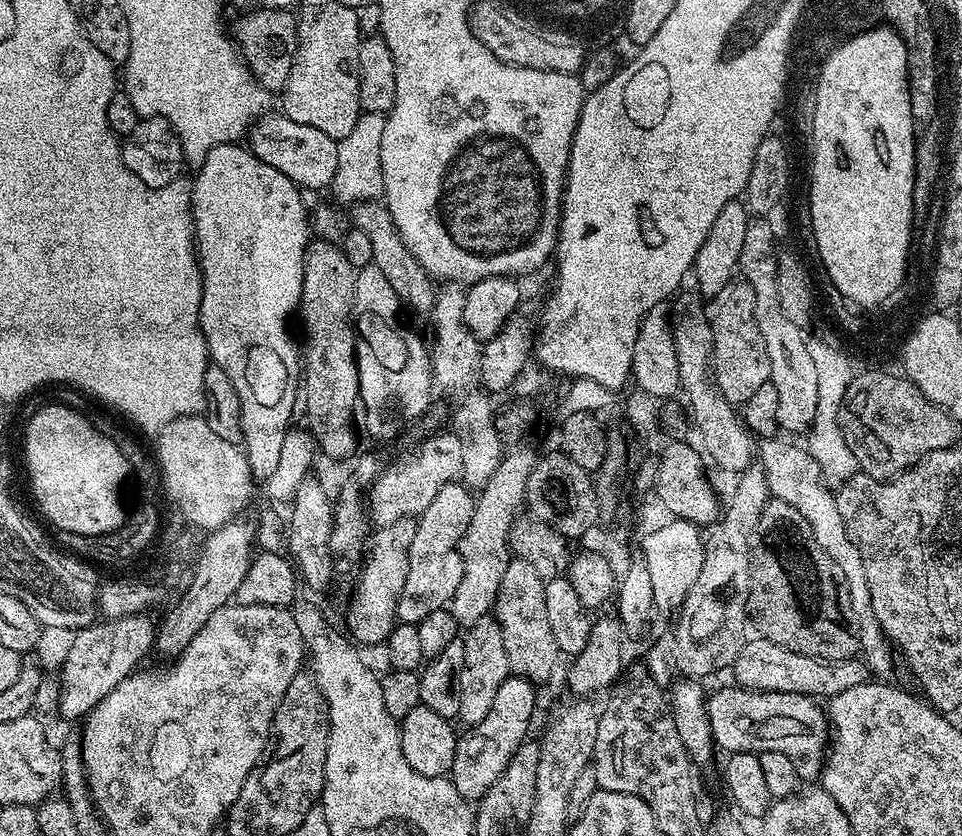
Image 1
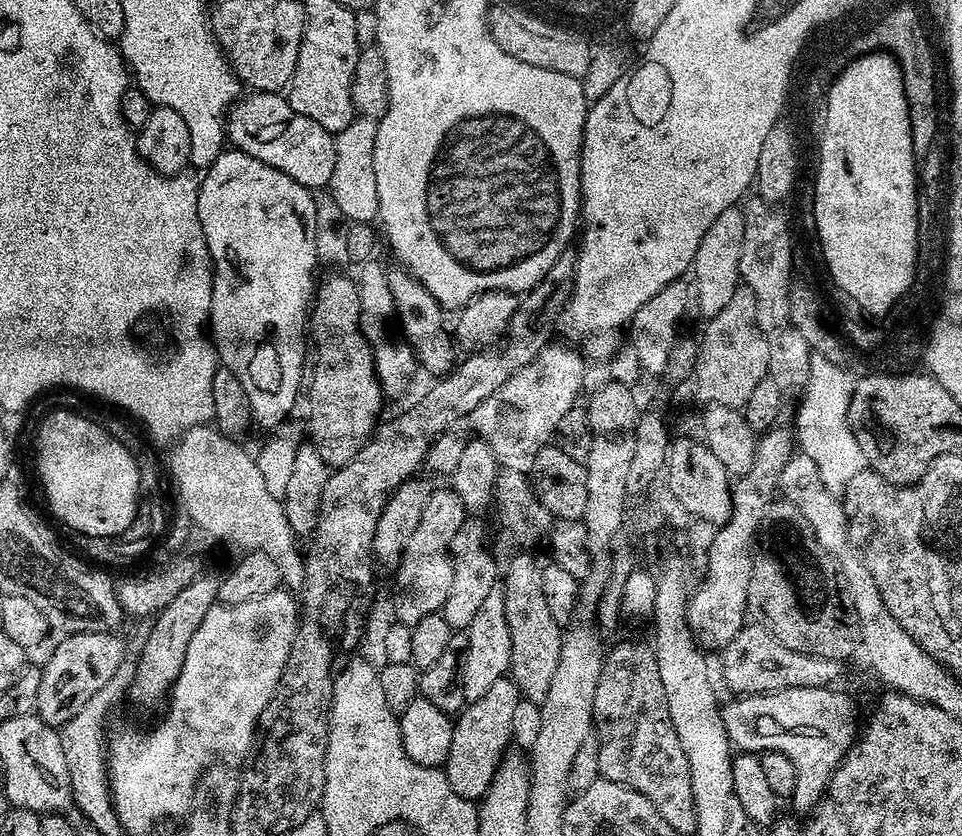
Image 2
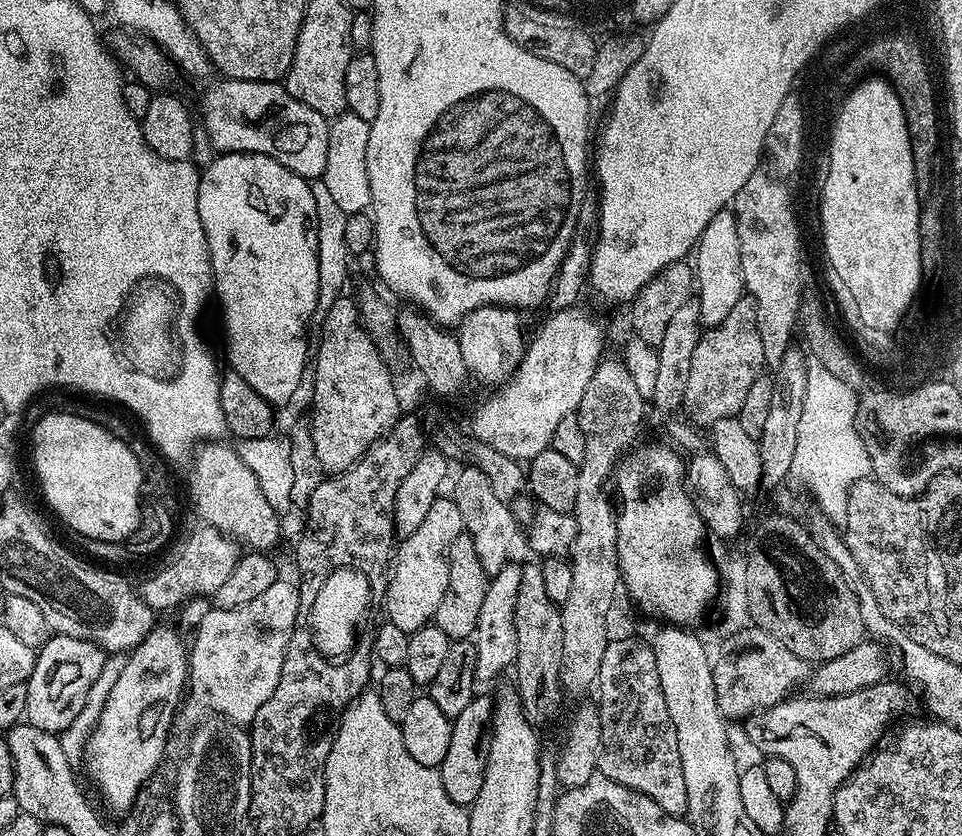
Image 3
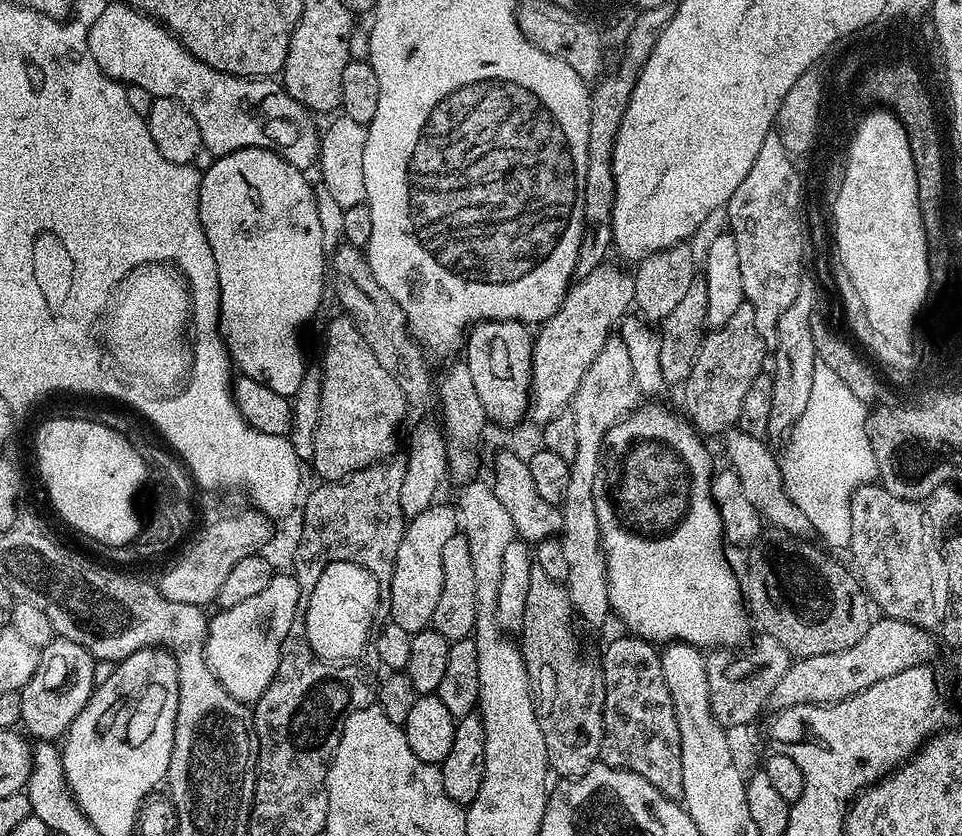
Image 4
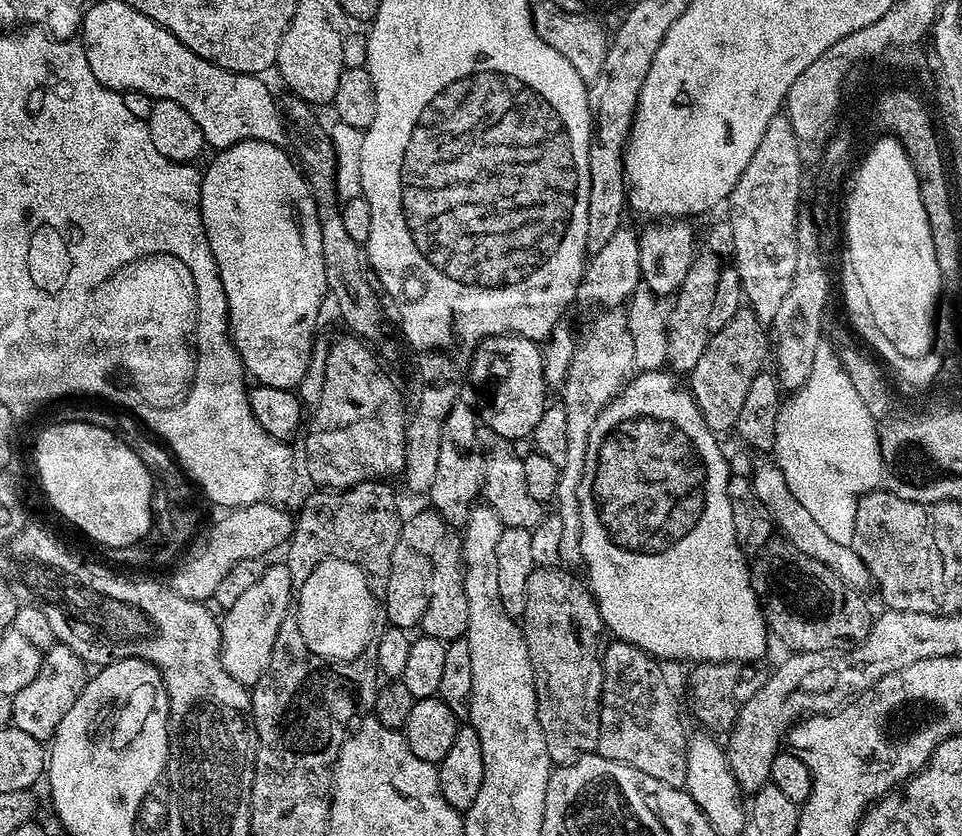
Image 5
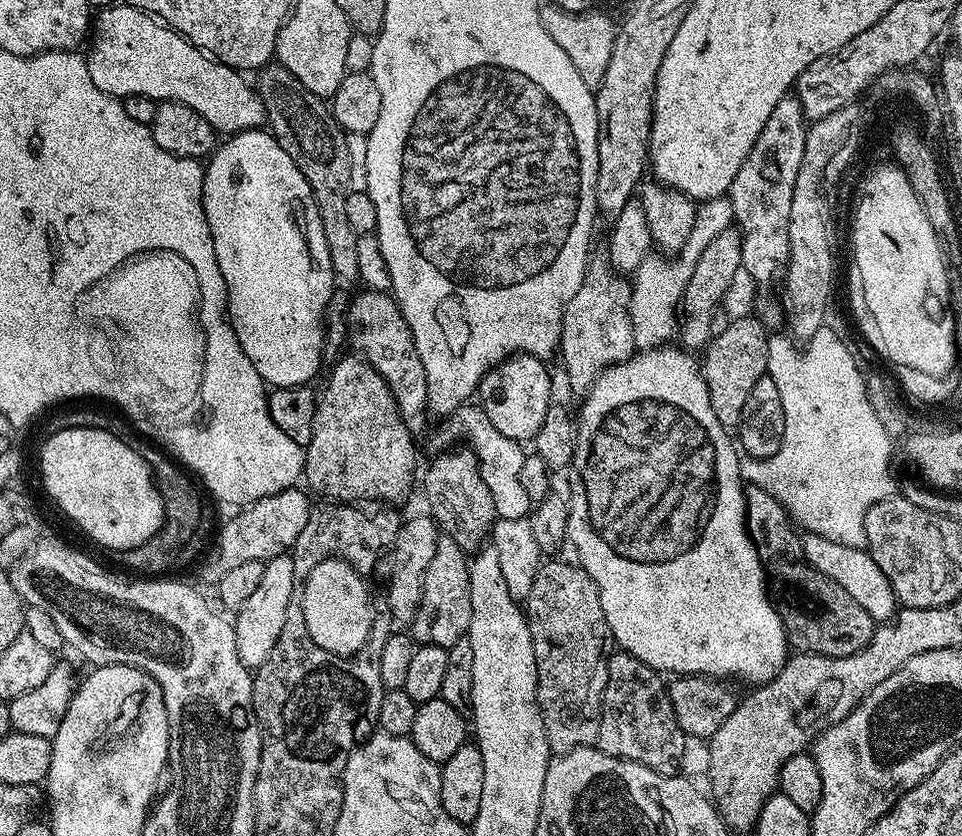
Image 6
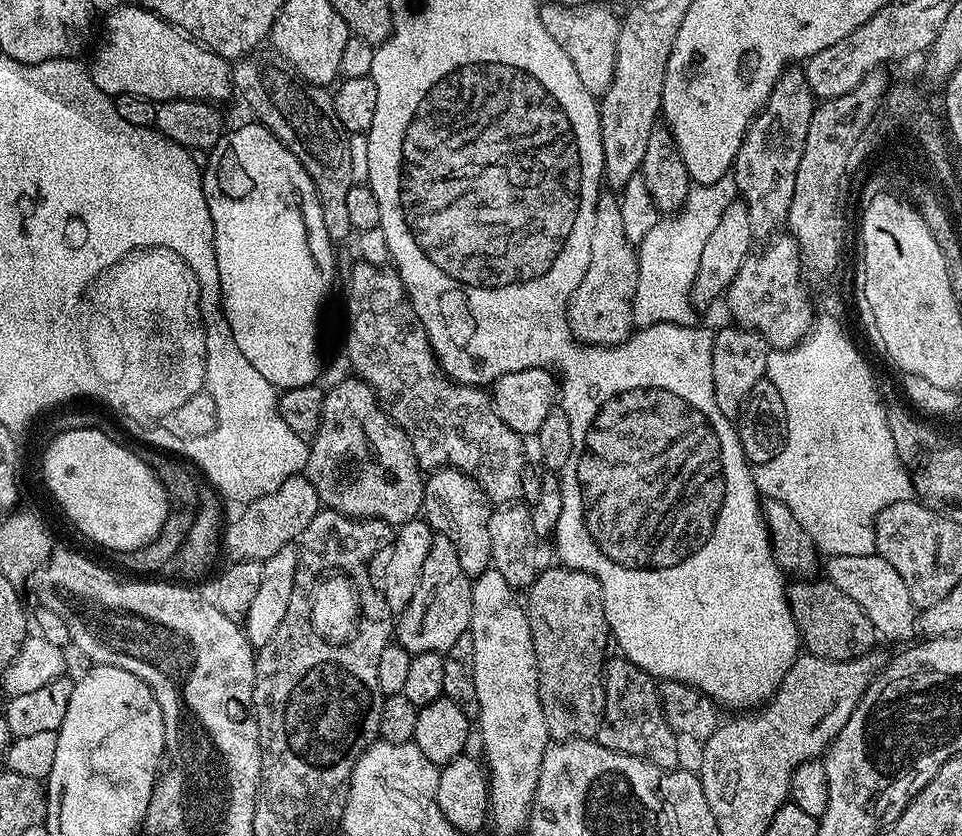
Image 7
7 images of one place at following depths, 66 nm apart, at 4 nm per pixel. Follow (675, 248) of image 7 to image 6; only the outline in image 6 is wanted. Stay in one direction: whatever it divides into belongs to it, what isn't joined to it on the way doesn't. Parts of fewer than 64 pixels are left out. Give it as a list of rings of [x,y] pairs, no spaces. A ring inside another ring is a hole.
[[[727,195],[715,196],[712,200],[703,201],[697,207],[694,218],[694,228],[690,236],[680,248],[673,264],[667,264],[665,257],[660,254],[649,254],[644,257],[640,267],[634,273],[631,281],[632,297],[628,313],[634,326],[634,342],[637,349],[658,348],[669,343],[671,336],[678,332],[678,309],[681,307],[686,290],[686,282],[690,274],[694,274],[694,262],[702,258],[702,250],[710,246],[713,238],[718,238],[722,230],[733,227],[732,202]],[[656,255],[656,256],[655,256]],[[664,259],[664,260],[663,260]],[[636,279],[636,280],[635,280]]]

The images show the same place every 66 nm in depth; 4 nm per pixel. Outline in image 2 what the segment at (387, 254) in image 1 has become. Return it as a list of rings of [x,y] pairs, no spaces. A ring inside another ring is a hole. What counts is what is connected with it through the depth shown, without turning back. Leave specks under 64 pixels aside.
[[[402,266],[395,267],[387,269],[388,285],[395,323],[400,323],[400,328],[404,331],[403,343],[411,348],[421,369],[428,368],[432,378],[440,378],[452,372],[458,364],[458,344],[450,331],[450,320],[444,317],[447,316],[446,309],[436,301],[434,294],[430,294],[430,290],[426,290],[426,286],[422,286],[422,282],[418,282],[418,278],[411,276]]]

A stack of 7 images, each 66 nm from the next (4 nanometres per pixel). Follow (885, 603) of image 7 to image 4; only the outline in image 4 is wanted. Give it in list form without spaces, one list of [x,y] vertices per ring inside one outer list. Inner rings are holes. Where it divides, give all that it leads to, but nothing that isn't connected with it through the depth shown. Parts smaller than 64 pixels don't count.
[[[739,430],[729,431],[723,440],[724,452],[728,455],[727,463],[738,474],[738,482],[742,482],[742,491],[745,492],[750,506],[758,510],[761,521],[767,522],[773,528],[781,528],[786,534],[794,534],[801,538],[811,537],[813,531],[810,518],[806,518],[806,514],[798,510],[798,506],[784,489],[780,461],[777,455],[773,455],[767,448],[769,445],[761,437],[751,436]]]

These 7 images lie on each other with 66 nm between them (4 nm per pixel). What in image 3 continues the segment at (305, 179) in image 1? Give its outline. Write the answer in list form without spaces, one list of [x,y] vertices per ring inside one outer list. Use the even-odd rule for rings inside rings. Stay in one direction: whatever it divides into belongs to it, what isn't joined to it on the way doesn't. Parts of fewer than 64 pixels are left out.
[[[222,78],[212,85],[202,98],[202,122],[209,136],[207,143],[213,151],[248,152],[266,154],[283,164],[284,168],[307,180],[319,179],[325,170],[326,153],[329,146],[329,119],[305,103],[298,102],[289,94],[287,87],[277,81],[230,80]]]

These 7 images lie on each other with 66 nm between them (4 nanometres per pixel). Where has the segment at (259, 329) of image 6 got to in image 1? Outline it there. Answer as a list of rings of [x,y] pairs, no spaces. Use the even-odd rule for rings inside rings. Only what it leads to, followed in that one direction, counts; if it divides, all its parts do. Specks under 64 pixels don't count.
[[[219,144],[206,154],[206,162],[202,162],[195,169],[196,180],[192,185],[192,231],[196,241],[196,254],[200,262],[200,275],[204,282],[204,295],[200,298],[200,329],[204,332],[204,340],[208,343],[208,355],[211,363],[222,366],[226,370],[226,378],[234,382],[234,390],[238,390],[238,398],[242,406],[242,449],[248,459],[252,475],[257,481],[267,481],[268,476],[277,469],[278,457],[282,452],[284,433],[288,431],[292,420],[292,407],[298,404],[298,389],[302,384],[302,352],[292,341],[288,333],[288,319],[293,319],[294,313],[300,307],[302,294],[302,278],[304,277],[304,255],[308,253],[310,235],[310,213],[305,210],[300,197],[301,189],[297,187],[286,174],[260,161],[247,147],[235,144]]]

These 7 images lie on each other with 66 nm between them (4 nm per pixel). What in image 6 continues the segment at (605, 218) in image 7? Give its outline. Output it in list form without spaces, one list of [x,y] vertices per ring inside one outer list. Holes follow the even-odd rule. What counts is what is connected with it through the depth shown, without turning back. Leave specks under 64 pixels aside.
[[[593,259],[589,263],[582,286],[578,286],[562,314],[558,349],[558,356],[564,359],[568,384],[579,394],[587,394],[605,370],[623,364],[637,351],[628,313],[631,297],[631,283],[621,278],[607,259]]]

